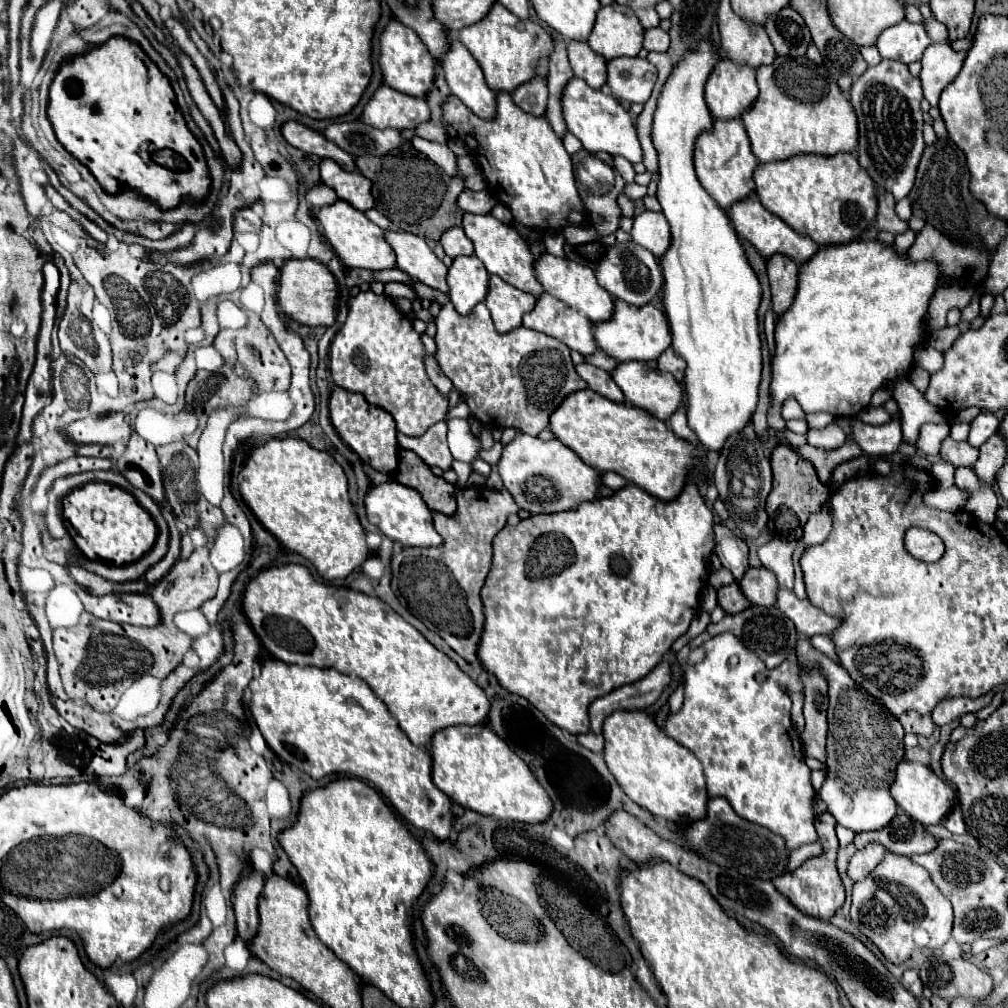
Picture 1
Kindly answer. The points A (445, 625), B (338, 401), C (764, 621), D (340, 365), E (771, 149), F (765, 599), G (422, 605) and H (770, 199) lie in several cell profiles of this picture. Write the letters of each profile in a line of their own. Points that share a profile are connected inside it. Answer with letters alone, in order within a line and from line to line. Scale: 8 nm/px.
A G
B
C
D
E
F
H

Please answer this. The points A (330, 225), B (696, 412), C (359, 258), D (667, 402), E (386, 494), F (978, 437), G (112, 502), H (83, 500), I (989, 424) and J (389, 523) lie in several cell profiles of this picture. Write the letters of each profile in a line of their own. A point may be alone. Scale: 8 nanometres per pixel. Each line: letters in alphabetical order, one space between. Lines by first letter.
A C
B
D
E J
F I
G H

